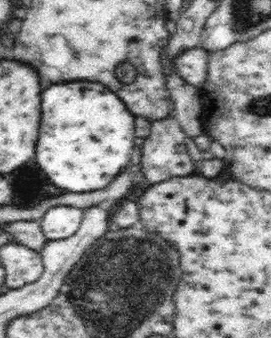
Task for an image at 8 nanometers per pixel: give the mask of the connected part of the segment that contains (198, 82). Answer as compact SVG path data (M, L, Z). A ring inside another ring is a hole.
M197 46L184 50L171 61L173 70L180 73L183 81L202 89L208 77L208 56L209 51Z

